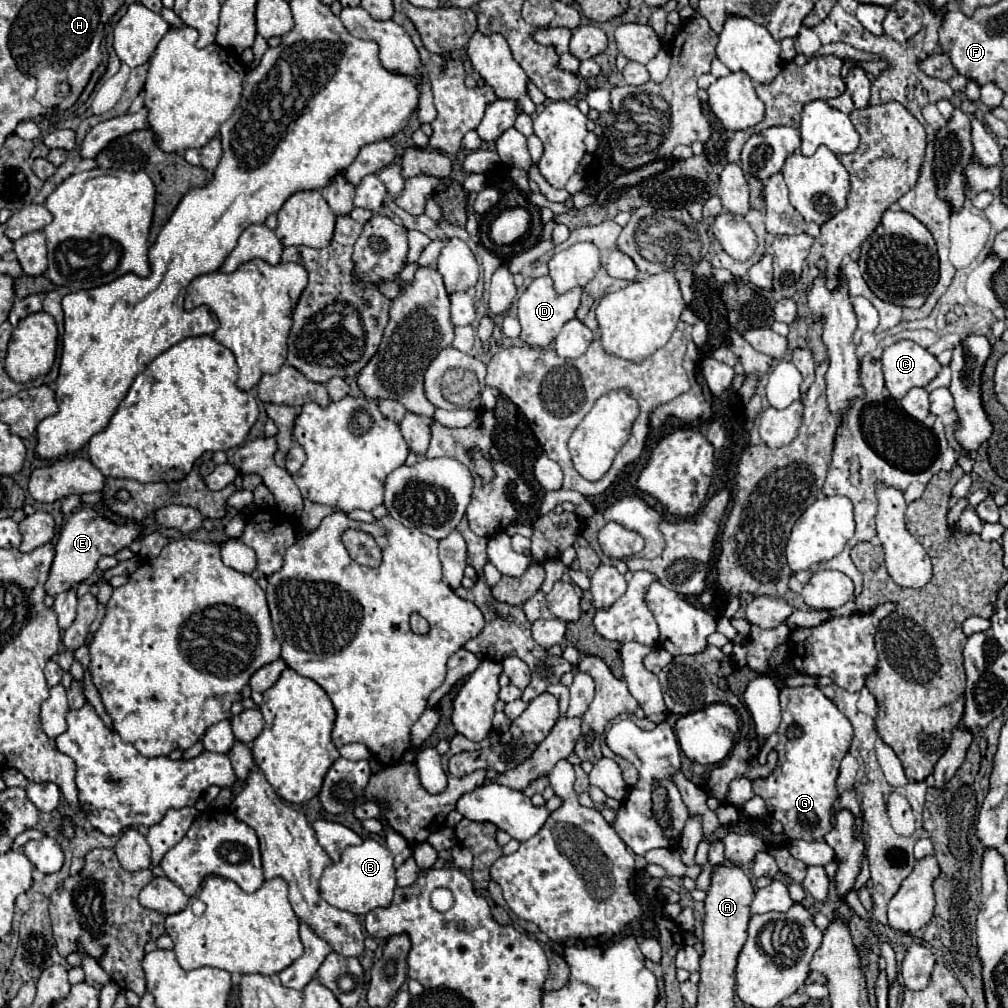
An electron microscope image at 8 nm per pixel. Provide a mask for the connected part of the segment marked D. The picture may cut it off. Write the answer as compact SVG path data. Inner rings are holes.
M549 276L535 278L531 282L531 286L517 300L517 316L521 322L521 336L519 338L531 346L541 346L541 348L549 346L555 340L555 336L561 332L563 324L575 318L575 312L581 302L581 294L583 294L581 286L575 286L573 290L569 290L565 294L557 294L553 290L553 280Z

